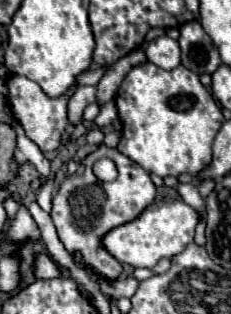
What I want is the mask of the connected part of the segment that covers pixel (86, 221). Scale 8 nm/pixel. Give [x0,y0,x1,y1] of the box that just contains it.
[51,146,155,280]

